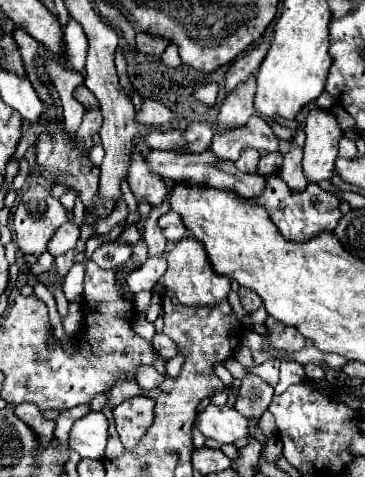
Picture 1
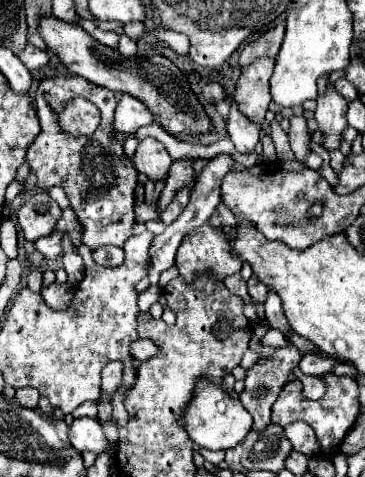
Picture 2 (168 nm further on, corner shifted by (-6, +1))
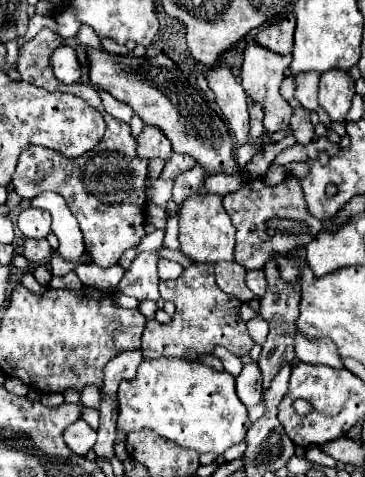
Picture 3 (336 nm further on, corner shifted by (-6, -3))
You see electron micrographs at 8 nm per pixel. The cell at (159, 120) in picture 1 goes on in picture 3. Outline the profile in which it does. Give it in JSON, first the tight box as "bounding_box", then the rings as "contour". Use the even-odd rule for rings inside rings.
{"bounding_box":[100,91,134,123],"contour":[[[100,91],[100,99],[102,99],[104,109],[106,109],[114,119],[124,121],[124,123],[130,123],[130,119],[134,117],[132,107],[130,107],[130,105],[126,105],[126,103],[122,103],[122,101],[118,101],[118,99],[114,99],[112,95],[108,95],[108,93],[102,93],[102,91]]]}

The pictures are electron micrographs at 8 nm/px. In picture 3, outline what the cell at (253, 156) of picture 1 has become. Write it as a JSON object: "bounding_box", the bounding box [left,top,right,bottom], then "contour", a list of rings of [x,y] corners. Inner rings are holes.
{"bounding_box":[206,65,250,145],"contour":[[[220,65],[210,69],[206,73],[206,79],[210,89],[216,95],[218,107],[222,109],[222,113],[230,123],[230,129],[238,145],[244,145],[248,141],[248,131],[250,131],[250,113],[248,113],[248,101],[238,77],[234,77],[228,67]]]}

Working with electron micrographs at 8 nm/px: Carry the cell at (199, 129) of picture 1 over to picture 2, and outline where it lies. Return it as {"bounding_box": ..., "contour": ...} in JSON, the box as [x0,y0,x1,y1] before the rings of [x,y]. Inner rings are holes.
{"bounding_box":[160,159,194,213],"contour":[[[178,159],[172,163],[170,167],[170,173],[168,173],[168,179],[166,179],[166,187],[160,195],[160,213],[166,209],[166,205],[172,201],[172,197],[176,195],[178,189],[182,189],[184,185],[190,185],[194,181],[194,171],[192,171],[192,161],[194,159]]]}

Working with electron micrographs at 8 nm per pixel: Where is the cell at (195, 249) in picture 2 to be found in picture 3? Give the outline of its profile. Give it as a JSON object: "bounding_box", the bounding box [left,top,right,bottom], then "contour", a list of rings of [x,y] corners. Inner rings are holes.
{"bounding_box":[180,191,236,265],"contour":[[[198,191],[180,207],[180,251],[194,263],[214,265],[218,261],[234,261],[234,233],[236,227],[224,211],[220,195]]]}

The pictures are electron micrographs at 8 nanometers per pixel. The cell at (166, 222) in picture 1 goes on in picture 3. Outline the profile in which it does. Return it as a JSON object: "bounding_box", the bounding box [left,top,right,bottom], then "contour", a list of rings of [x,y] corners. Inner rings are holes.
{"bounding_box":[172,167,204,207],"contour":[[[194,167],[186,173],[182,173],[176,181],[174,181],[174,191],[172,191],[172,201],[180,207],[184,203],[184,199],[188,199],[190,195],[198,193],[202,181],[204,181],[204,167]]]}

